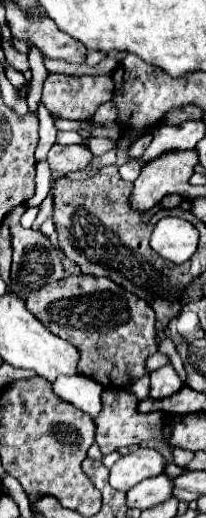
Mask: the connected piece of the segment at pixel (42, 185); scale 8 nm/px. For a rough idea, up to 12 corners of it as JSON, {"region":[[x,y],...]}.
{"region":[[39,157],[35,195],[27,207],[39,205],[51,187],[51,171]]}

